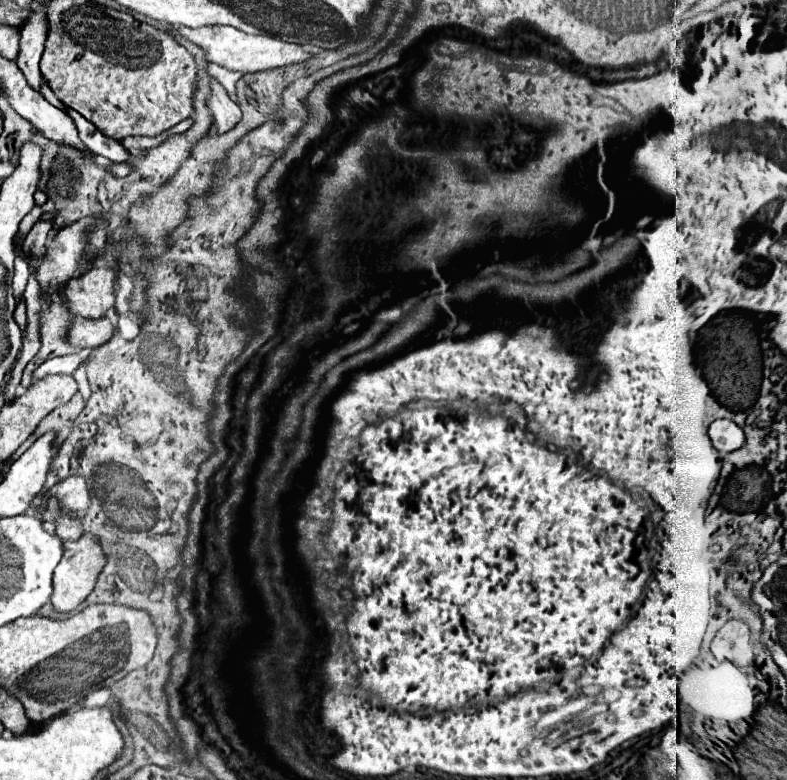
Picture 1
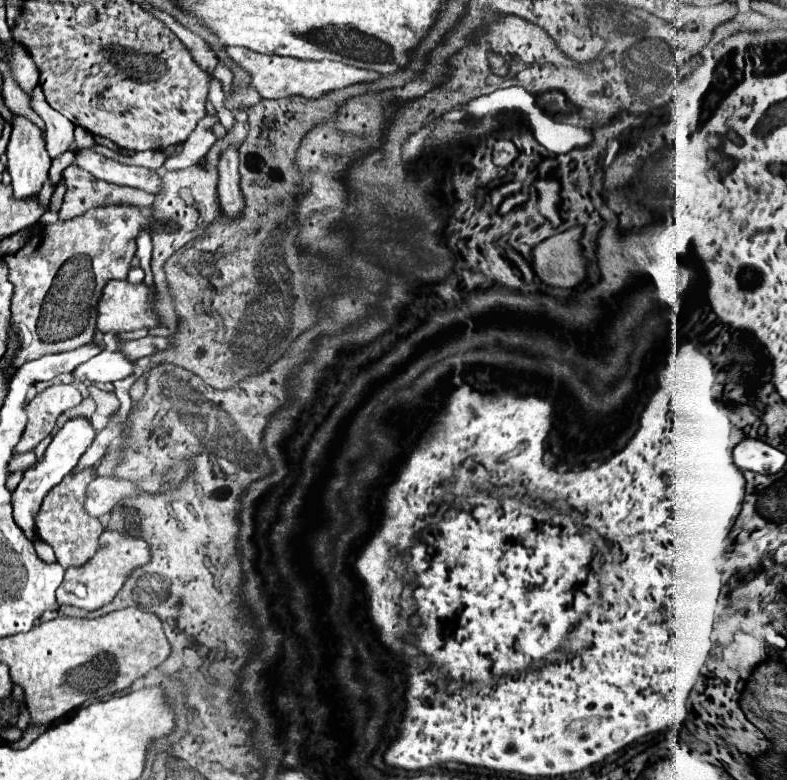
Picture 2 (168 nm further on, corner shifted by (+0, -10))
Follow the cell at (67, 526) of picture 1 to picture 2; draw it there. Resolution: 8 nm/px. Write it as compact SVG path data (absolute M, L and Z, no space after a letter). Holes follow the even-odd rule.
M96 466L80 470L80 472L70 472L68 476L64 476L64 480L60 484L56 484L42 500L40 510L34 518L36 524L36 534L40 540L44 540L46 544L52 546L60 566L66 570L70 566L78 568L82 564L86 564L88 558L92 558L96 554L96 548L100 548L100 534L104 532L104 526L98 518L86 514L84 510L84 502L86 502L86 486L90 484L90 480L94 480L96 474Z

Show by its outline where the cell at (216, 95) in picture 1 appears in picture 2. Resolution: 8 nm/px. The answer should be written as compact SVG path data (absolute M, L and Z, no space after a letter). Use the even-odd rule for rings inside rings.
M228 148L220 158L220 184L218 196L222 212L228 218L238 218L244 210L244 194L240 190L240 174L238 174L238 150Z

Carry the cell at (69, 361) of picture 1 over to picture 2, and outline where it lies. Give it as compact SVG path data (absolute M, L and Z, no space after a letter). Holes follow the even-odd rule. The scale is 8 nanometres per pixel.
M104 350L72 372L74 380L84 382L84 384L116 382L132 374L134 374L132 360L126 358L120 350Z

